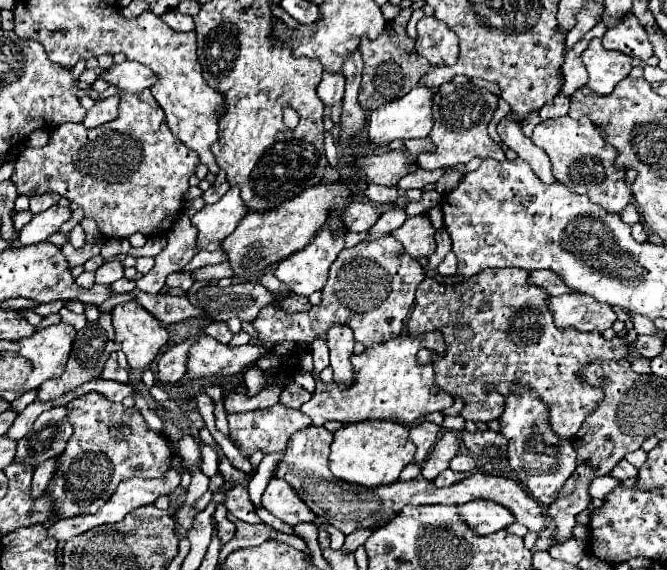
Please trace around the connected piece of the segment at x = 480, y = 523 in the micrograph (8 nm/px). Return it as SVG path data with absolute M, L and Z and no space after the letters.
M472 500L468 504L462 504L460 516L468 522L472 530L484 536L500 532L516 522L508 508L492 500Z

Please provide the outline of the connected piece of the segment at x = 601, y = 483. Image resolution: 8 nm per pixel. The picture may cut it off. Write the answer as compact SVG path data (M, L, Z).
M600 476L594 478L590 484L590 496L592 498L604 498L608 492L612 492L612 488L616 488L620 482L612 476Z

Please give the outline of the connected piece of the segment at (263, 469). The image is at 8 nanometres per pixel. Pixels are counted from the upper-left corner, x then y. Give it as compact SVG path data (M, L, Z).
M276 452L276 456L264 456L262 464L258 466L258 472L256 472L256 474L250 478L250 482L248 482L250 500L252 500L252 504L254 504L256 508L262 506L262 504L260 504L260 498L262 498L264 488L268 486L270 478L272 478L272 468L274 468L274 464L276 464L276 460L278 460L280 456L284 456L284 452Z

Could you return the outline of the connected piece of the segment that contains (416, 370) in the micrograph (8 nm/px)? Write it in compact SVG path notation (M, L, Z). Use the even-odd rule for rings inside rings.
M424 332L420 336L402 334L388 344L378 344L376 348L364 350L360 356L352 356L352 364L356 364L356 384L352 384L348 392L340 392L336 384L324 384L318 380L312 400L306 402L300 410L312 418L312 426L318 427L323 426L326 420L362 422L368 418L398 418L400 422L414 422L420 416L448 408L452 398L446 394L430 394L430 386L434 384L434 370L432 362L424 366L418 364L416 354L420 348L444 356L444 336L440 332Z

